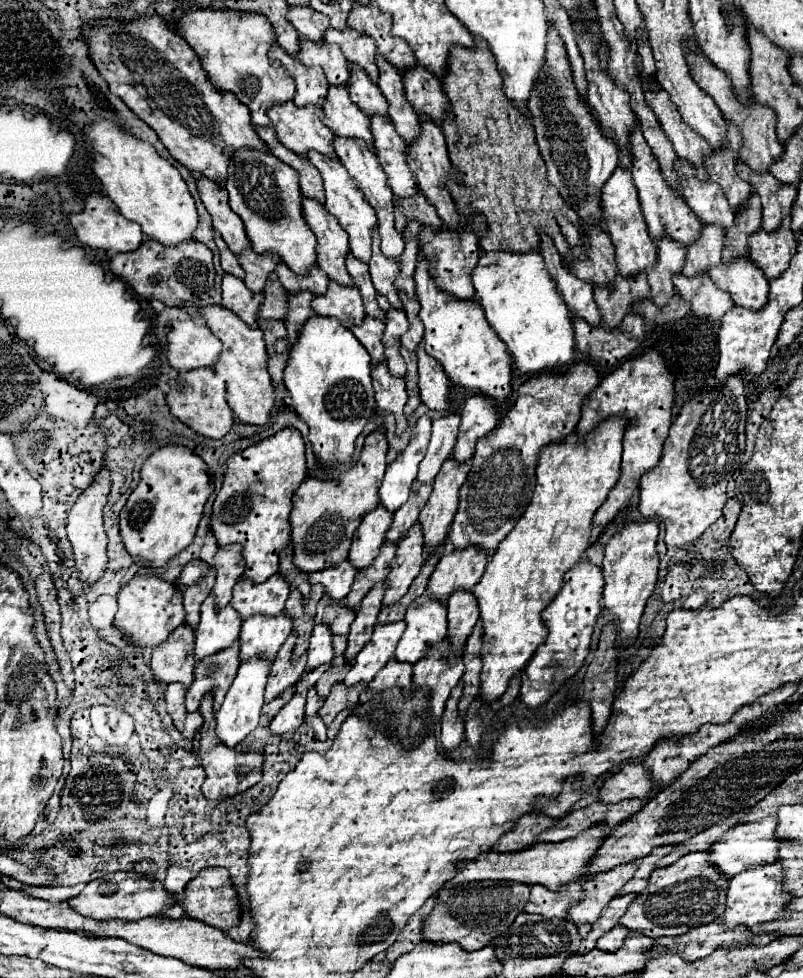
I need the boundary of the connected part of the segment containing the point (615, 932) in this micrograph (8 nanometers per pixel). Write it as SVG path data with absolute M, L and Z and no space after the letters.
M616 926L616 928L612 928L610 932L606 932L602 938L598 938L596 948L604 950L604 952L614 952L614 950L618 950L618 948L622 946L622 940L624 940L628 934L630 934L628 928Z

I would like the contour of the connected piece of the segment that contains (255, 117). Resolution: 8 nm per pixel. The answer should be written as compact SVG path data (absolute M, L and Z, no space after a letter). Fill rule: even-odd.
M186 8L176 32L188 42L188 46L198 54L204 72L210 82L232 92L242 104L250 108L252 124L269 127L271 121L266 110L274 104L284 104L294 98L294 80L268 58L270 48L276 44L276 32L270 20L262 14L240 14L234 10L212 10L212 8ZM254 84L258 84L254 94Z

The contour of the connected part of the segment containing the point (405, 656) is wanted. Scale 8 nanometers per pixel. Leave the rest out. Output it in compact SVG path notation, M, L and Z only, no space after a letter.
M420 596L408 606L404 622L406 632L396 646L400 662L416 664L446 638L446 606L428 596Z

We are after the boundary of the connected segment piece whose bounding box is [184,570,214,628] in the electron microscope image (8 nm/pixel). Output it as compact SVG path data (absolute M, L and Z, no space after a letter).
M210 570L208 576L204 580L200 580L196 586L184 590L184 610L186 610L188 626L196 628L196 624L200 620L200 606L212 592L212 586L214 586L214 570Z

